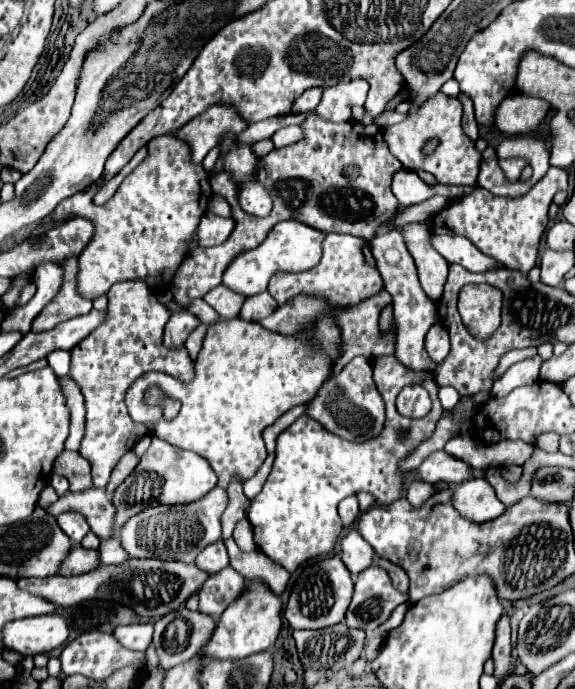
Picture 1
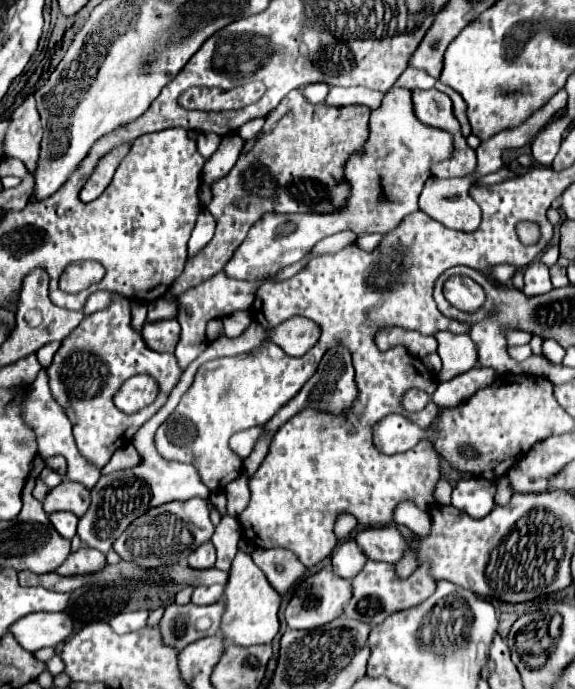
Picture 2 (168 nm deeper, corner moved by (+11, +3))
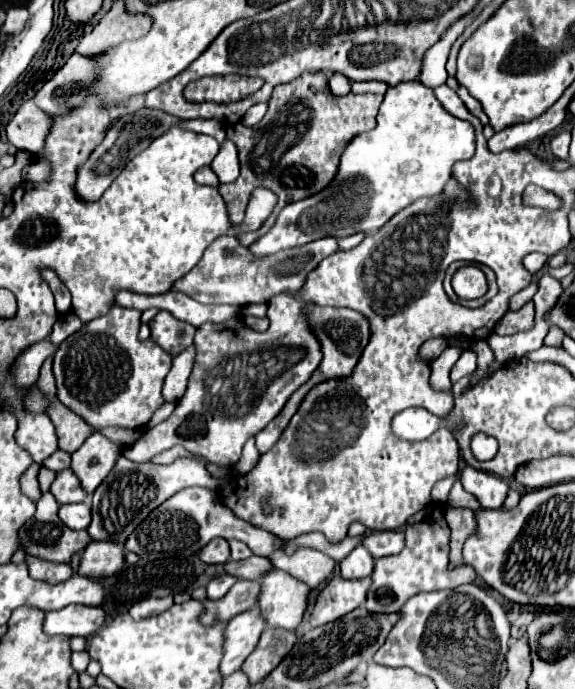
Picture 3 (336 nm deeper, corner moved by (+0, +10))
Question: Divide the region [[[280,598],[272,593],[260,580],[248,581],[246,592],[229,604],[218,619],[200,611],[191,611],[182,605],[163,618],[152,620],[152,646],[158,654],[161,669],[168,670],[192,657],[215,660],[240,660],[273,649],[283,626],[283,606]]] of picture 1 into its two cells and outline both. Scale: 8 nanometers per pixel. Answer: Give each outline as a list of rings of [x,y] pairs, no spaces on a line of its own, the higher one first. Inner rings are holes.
[[[260,580],[248,581],[246,592],[229,604],[218,617],[216,627],[210,635],[208,643],[200,649],[199,659],[240,660],[273,649],[279,632],[283,626],[283,606],[280,598],[272,593]]]
[[[182,605],[176,611],[169,612],[163,618],[152,620],[153,637],[152,646],[158,654],[161,669],[168,670],[183,662],[188,662],[192,657],[197,656],[200,649],[208,643],[212,631],[216,627],[217,619],[212,618],[200,611],[191,611]]]

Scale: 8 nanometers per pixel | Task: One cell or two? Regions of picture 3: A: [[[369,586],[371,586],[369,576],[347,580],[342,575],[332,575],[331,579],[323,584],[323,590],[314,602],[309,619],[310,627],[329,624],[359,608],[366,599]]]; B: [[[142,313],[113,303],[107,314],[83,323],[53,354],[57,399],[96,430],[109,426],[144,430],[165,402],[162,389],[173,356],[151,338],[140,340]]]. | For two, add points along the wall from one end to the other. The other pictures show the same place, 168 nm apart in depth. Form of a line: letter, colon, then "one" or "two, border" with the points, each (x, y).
A: one
B: one

